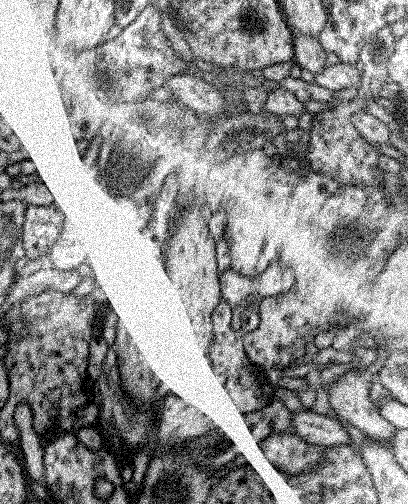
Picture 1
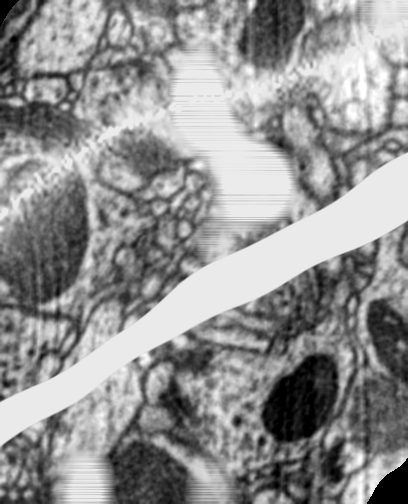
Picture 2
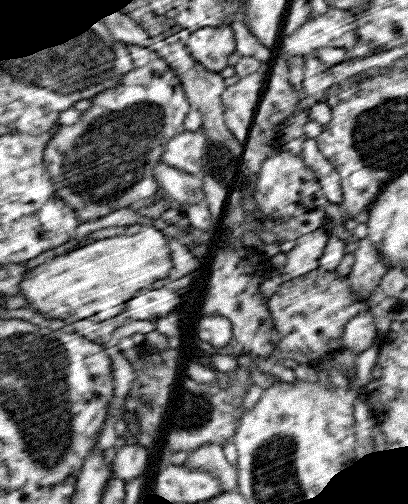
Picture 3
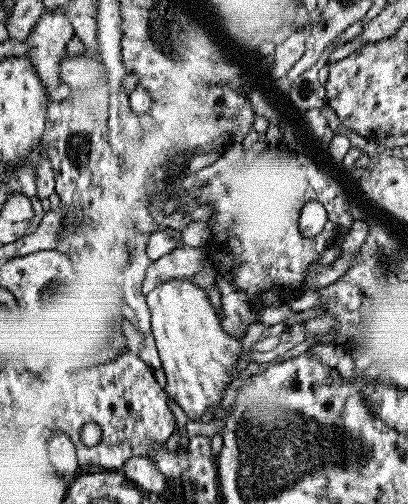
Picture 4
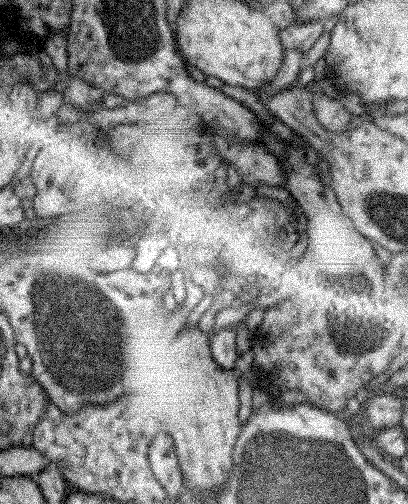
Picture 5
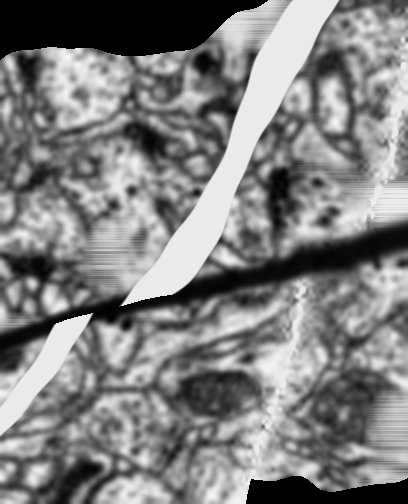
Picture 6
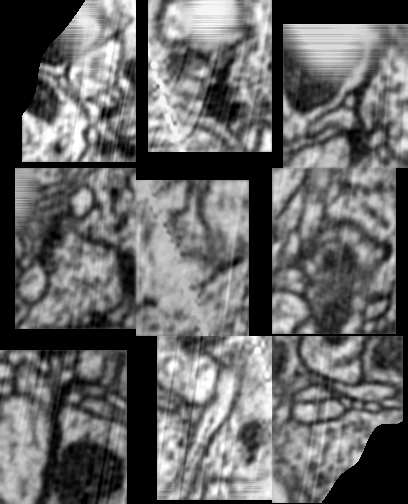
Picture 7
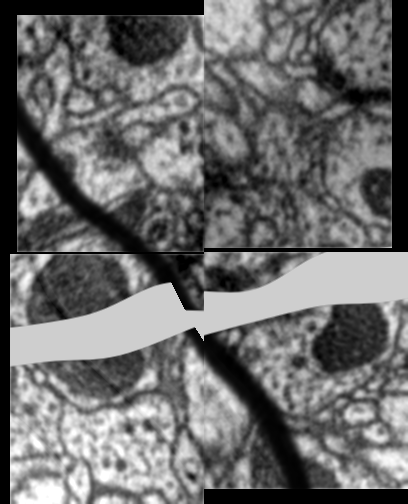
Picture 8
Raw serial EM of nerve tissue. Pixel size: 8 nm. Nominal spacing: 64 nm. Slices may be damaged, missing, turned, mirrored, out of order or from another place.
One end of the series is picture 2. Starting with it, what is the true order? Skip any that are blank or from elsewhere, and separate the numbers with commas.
2, 5, 8, 3, 4, 7, 6, 1

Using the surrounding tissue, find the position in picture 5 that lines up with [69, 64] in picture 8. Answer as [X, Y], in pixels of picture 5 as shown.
[73, 44]

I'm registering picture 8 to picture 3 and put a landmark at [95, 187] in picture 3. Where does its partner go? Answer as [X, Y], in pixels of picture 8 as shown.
[119, 368]

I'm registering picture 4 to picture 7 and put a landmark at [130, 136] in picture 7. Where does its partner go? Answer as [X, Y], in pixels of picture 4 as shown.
[364, 241]

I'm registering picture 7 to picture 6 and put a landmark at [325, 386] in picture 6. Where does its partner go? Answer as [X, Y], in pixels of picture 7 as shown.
[368, 349]

